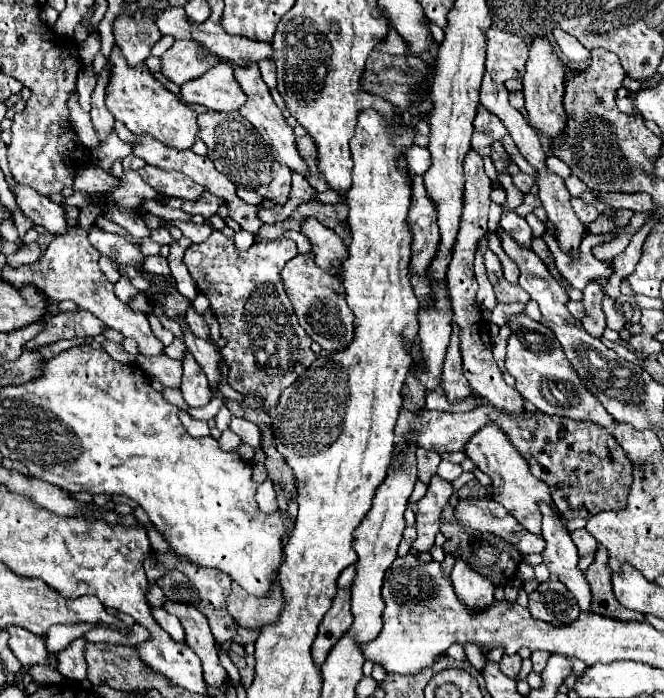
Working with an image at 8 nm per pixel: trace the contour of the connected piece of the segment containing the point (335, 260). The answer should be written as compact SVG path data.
M306 218L302 222L302 234L306 234L312 242L314 262L330 272L338 280L342 280L342 262L348 258L348 250L344 240L332 230L320 224L316 218Z

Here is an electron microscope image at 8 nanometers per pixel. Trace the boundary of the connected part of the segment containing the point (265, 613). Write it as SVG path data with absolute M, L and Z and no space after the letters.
M272 580L268 596L262 598L244 592L244 588L240 588L236 582L232 584L232 594L228 596L228 610L240 626L262 628L264 624L276 620L280 608L282 608L282 588L278 580Z

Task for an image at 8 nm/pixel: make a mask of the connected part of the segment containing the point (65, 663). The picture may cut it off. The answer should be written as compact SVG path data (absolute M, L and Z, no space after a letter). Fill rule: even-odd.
M80 636L72 640L64 650L52 652L58 660L58 672L70 680L84 680L86 678L86 660L84 660L86 638Z

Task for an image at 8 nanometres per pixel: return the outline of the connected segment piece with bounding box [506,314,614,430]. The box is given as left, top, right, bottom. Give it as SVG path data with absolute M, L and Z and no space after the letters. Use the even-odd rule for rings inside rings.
M512 314L506 318L506 326L512 330L508 336L506 348L506 372L514 376L514 388L522 394L524 400L532 402L544 414L570 416L574 420L590 420L604 428L612 428L614 418L604 410L604 406L584 388L578 374L568 364L560 342L554 332L548 330L542 322L528 318L526 314Z

